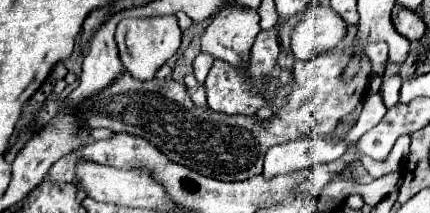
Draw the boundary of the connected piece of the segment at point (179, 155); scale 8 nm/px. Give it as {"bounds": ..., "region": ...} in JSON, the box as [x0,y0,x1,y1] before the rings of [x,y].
{"bounds":[80,46,372,180],"region":[[[354,46],[328,50],[314,60],[294,62],[292,88],[286,96],[286,104],[268,120],[258,116],[228,116],[210,110],[208,106],[194,106],[184,84],[174,78],[166,80],[136,80],[128,72],[122,74],[116,84],[108,86],[100,94],[80,104],[80,114],[86,120],[86,128],[110,128],[114,132],[126,132],[152,142],[168,160],[184,164],[212,176],[216,180],[246,180],[262,172],[264,154],[270,146],[298,140],[302,134],[334,136],[338,122],[350,114],[368,92],[368,80],[372,64],[366,56],[360,56],[360,68],[356,76],[344,82],[344,68],[358,56]]]}

